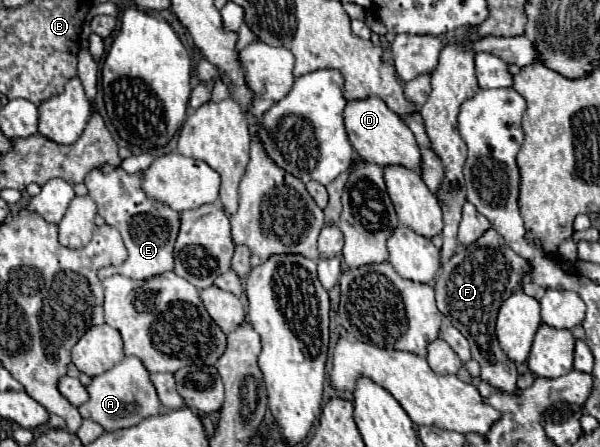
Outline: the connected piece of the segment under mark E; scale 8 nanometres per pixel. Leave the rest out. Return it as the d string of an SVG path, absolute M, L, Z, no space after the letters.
M120 167L112 171L94 169L86 177L88 195L98 203L98 213L106 221L106 225L116 227L126 243L128 259L118 267L104 267L98 271L100 279L106 279L110 275L124 275L130 279L150 279L154 275L162 275L166 271L174 269L174 241L180 227L180 217L174 209L166 207L164 203L158 203L154 199L148 199L140 187L140 173L128 175Z

